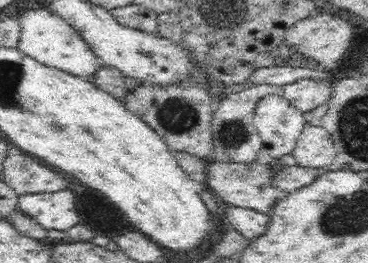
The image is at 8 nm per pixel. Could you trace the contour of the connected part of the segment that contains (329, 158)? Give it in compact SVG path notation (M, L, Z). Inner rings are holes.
M306 122L291 154L297 165L325 170L334 162L336 147L331 134L321 124Z

